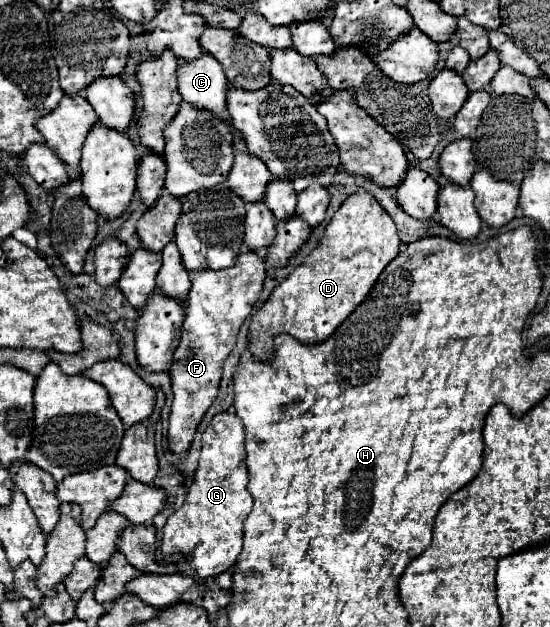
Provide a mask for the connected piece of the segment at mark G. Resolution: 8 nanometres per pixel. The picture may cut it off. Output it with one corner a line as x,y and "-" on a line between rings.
232,411
216,413
202,433
202,451
198,469
184,505
174,511
162,529
162,553
176,551
190,555
190,565
200,577
216,577
228,571
242,551
242,523
252,511
252,495
248,493
248,467
244,451
244,425

